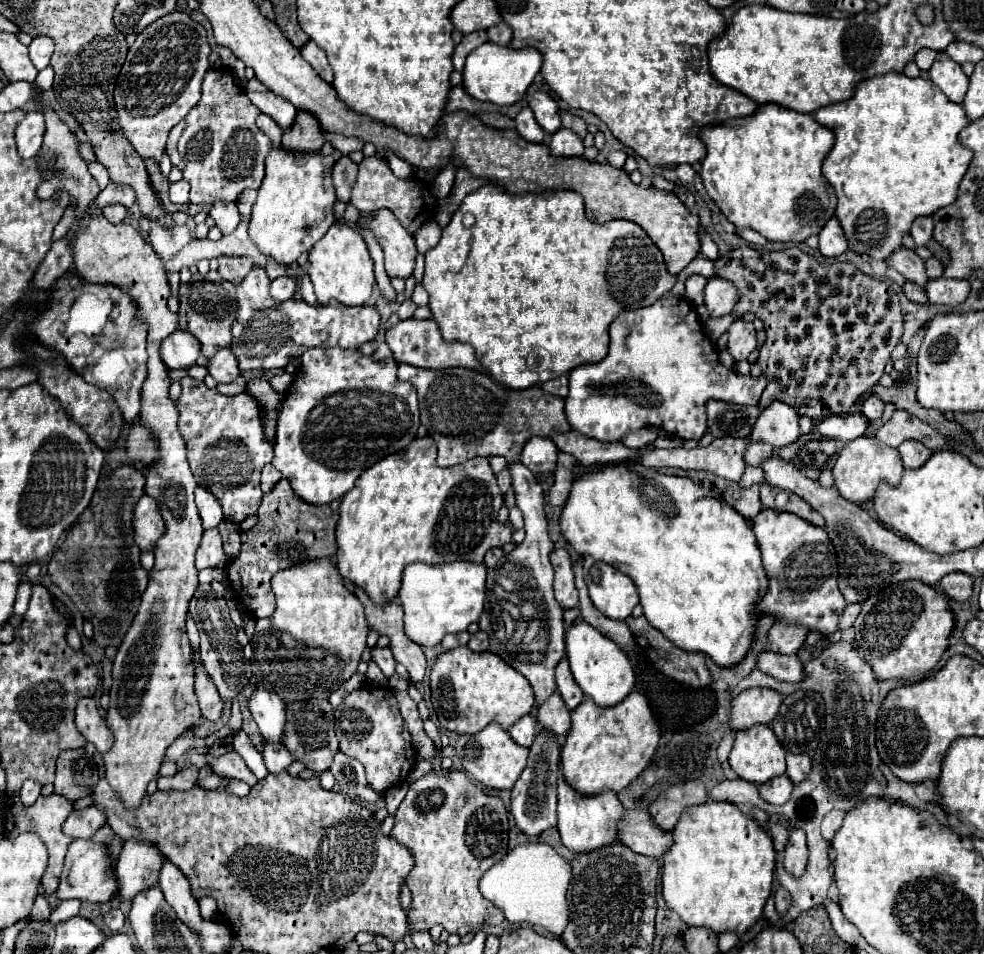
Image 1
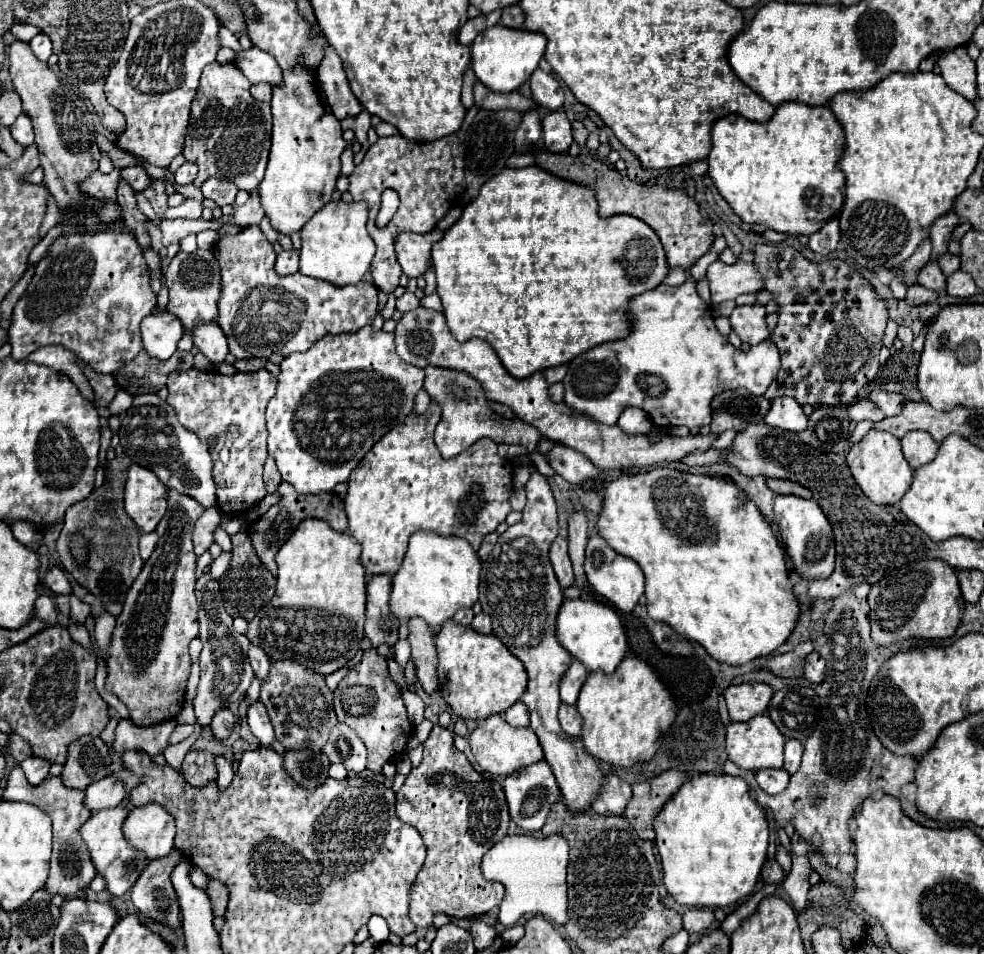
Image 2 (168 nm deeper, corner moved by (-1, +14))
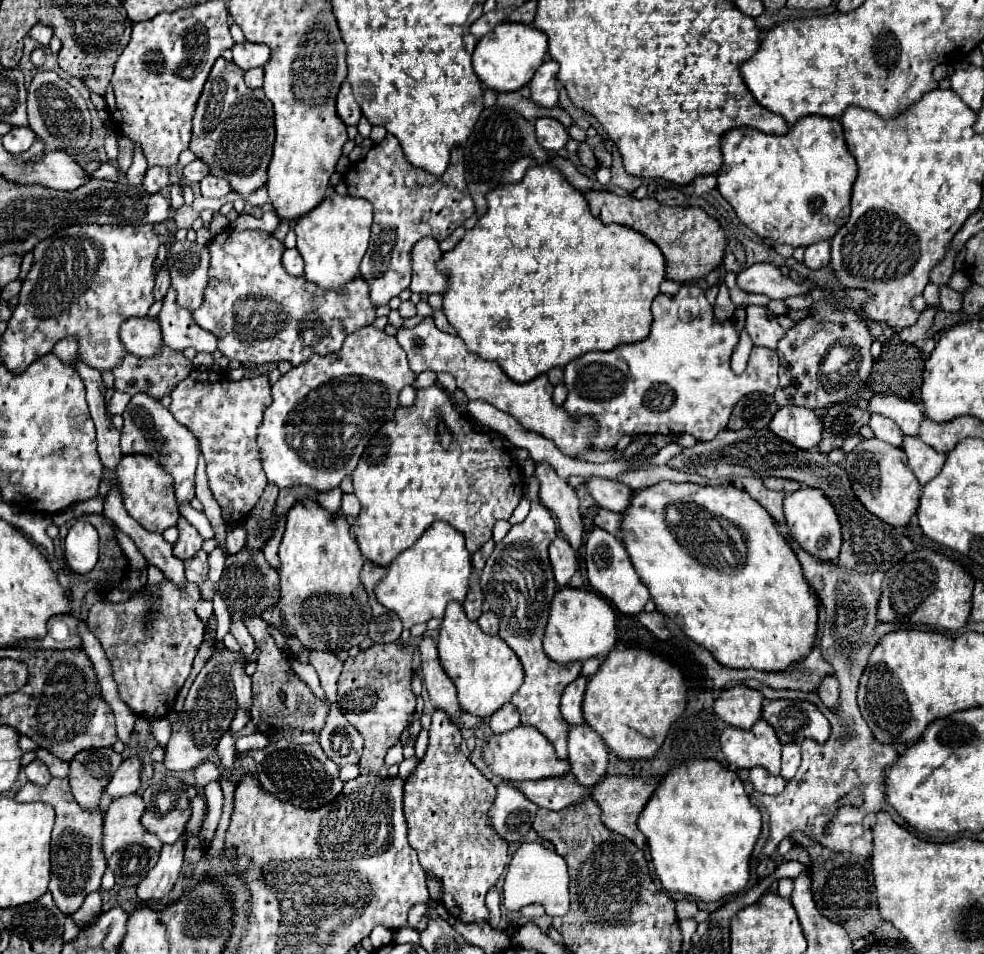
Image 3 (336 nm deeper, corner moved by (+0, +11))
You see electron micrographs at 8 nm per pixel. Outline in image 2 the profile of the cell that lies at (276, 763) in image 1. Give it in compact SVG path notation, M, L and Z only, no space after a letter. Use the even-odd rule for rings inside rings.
M259 700L249 704L249 708L247 708L247 722L249 722L251 732L259 738L259 742L265 744L265 746L271 746L271 742L275 740L273 726L271 726L271 722L267 718L265 706Z

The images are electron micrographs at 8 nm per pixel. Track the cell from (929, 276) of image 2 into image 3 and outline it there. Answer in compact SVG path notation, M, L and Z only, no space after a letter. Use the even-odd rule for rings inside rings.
M942 285L940 287L940 309L944 311L960 311L960 305L962 305L962 297L958 291L952 291L948 285Z

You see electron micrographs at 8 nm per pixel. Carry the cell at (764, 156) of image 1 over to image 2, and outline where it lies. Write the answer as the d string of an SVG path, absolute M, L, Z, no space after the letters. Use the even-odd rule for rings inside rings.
M785 102L775 108L769 122L751 122L739 114L727 114L713 124L713 148L709 154L709 176L719 194L729 202L733 212L747 224L765 224L767 228L791 236L811 236L823 222L837 218L843 208L841 186L845 176L839 170L845 134L829 106L807 106L801 102Z

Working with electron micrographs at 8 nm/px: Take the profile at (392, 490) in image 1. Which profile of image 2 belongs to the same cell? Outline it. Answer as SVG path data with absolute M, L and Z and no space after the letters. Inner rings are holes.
M431 400L425 414L411 412L403 424L389 430L383 440L379 440L367 458L359 462L355 474L349 478L349 490L345 496L345 512L349 518L347 534L351 534L361 546L361 562L367 574L395 574L401 566L401 560L407 550L409 536L417 530L433 530L443 536L457 536L465 538L473 550L479 550L483 536L495 532L501 522L505 522L507 514L511 512L509 494L513 492L513 466L509 460L497 454L497 444L489 438L477 440L469 450L461 452L455 458L445 460L435 442L433 432L441 418L441 408L435 400Z

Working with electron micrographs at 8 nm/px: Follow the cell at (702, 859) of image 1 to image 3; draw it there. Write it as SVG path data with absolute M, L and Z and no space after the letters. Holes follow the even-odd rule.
M700 759L672 769L662 779L658 789L650 797L648 805L640 813L638 829L646 835L652 855L652 865L656 869L662 887L670 895L680 895L692 901L710 903L736 895L748 885L750 857L762 833L762 815L746 795L744 783L740 781L736 771L722 767L714 759Z

